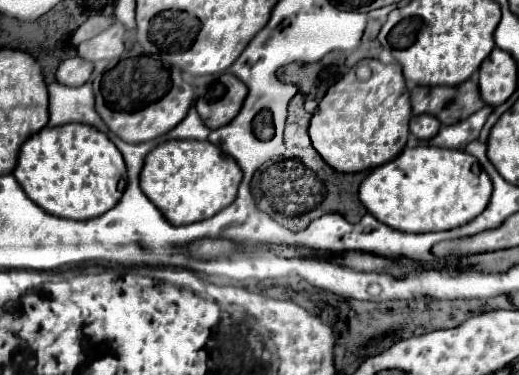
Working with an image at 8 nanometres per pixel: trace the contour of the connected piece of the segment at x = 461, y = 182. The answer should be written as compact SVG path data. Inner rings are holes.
M436 146L405 149L397 159L375 167L359 187L359 201L381 223L405 233L447 231L473 221L489 203L491 179L465 151Z

